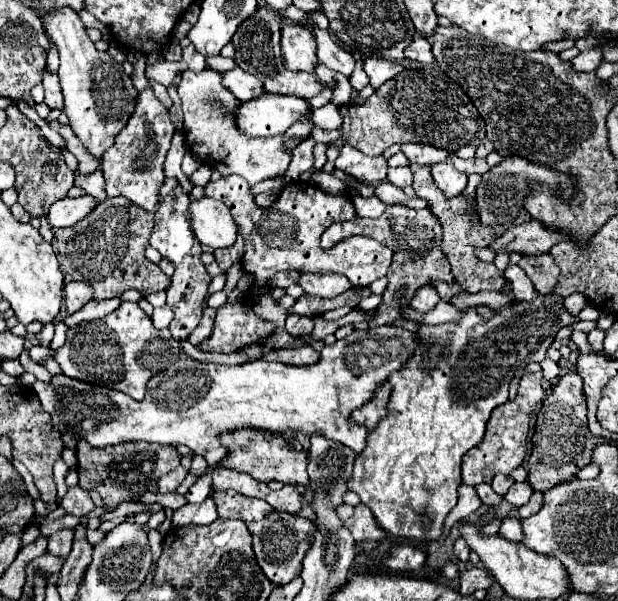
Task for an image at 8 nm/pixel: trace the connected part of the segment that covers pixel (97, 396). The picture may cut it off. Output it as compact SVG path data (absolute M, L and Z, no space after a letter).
M375 326L375 328L369 328L369 330L357 330L353 332L351 336L347 336L345 340L337 340L335 344L331 346L325 346L321 350L321 360L309 368L297 368L297 366L287 366L287 364L281 364L281 362L267 362L267 360L253 360L253 362L247 362L247 364L241 364L241 366L217 366L217 364L211 364L211 362L197 362L189 356L179 356L179 360L175 364L171 364L169 368L165 368L161 374L153 376L149 382L147 382L147 390L145 390L145 398L141 402L135 402L133 398L125 396L123 392L115 392L115 390L107 390L107 388L101 388L101 386L95 386L95 384L85 384L85 382L79 382L79 380L71 380L71 386L65 386L63 380L67 378L57 378L53 384L43 384L43 382L35 382L33 384L33 390L35 394L39 396L45 412L51 414L53 418L53 426L63 432L63 430L69 430L75 438L85 438L89 444L95 444L95 448L103 448L103 446L109 446L109 444L121 444L121 442L155 442L155 444L171 444L171 446L177 446L177 444L185 444L187 448L193 450L193 454L199 454L207 460L209 466L206 475L201 476L196 483L189 489L185 497L189 503L201 503L211 493L212 485L212 473L214 472L217 462L225 456L225 448L221 448L221 442L219 442L219 436L221 432L231 432L231 430L237 430L237 428L263 428L263 430L269 430L269 432L301 432L301 434L307 434L307 436L313 436L313 434L321 434L321 436L327 436L329 440L335 440L335 442L341 442L345 446L349 446L351 450L355 450L357 454L365 448L365 438L367 438L367 428L365 426L357 426L353 420L351 420L351 412L355 408L359 408L361 404L361 392L371 392L373 386L377 384L377 378L373 376L373 372L393 372L393 370L399 370L407 360L409 360L409 354L415 352L419 344L419 338L409 332L409 330L403 330L403 328L393 328L393 326Z

